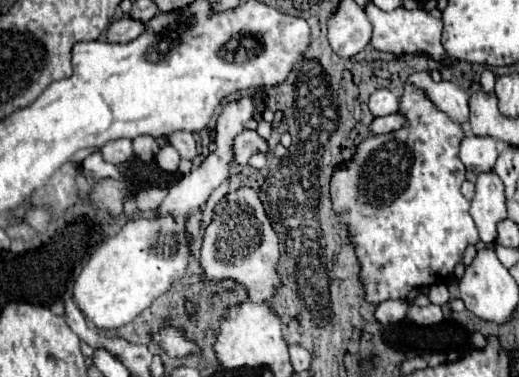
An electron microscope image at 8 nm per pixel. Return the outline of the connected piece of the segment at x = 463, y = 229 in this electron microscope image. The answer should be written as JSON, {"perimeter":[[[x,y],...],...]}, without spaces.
{"perimeter":[[[405,85],[403,95],[399,99],[399,107],[401,109],[397,113],[405,119],[403,129],[393,131],[393,133],[387,133],[387,135],[371,135],[371,137],[363,139],[357,145],[357,149],[355,149],[355,153],[353,153],[351,159],[347,159],[345,163],[335,165],[333,175],[331,175],[331,185],[329,185],[333,209],[335,209],[337,217],[341,219],[341,223],[347,227],[349,243],[355,247],[355,255],[357,255],[359,265],[361,265],[361,269],[359,269],[359,281],[363,283],[365,301],[369,301],[373,305],[379,305],[381,301],[387,301],[387,299],[403,299],[411,289],[423,289],[423,287],[431,287],[431,285],[441,283],[443,279],[447,279],[453,273],[453,267],[463,257],[465,247],[469,243],[477,243],[479,241],[477,227],[473,223],[473,217],[469,215],[469,201],[459,191],[461,183],[465,181],[465,165],[459,159],[459,143],[465,137],[465,129],[459,123],[455,123],[453,119],[449,119],[449,115],[445,115],[443,111],[439,111],[437,105],[425,95],[425,91],[417,89],[415,85]]]}

